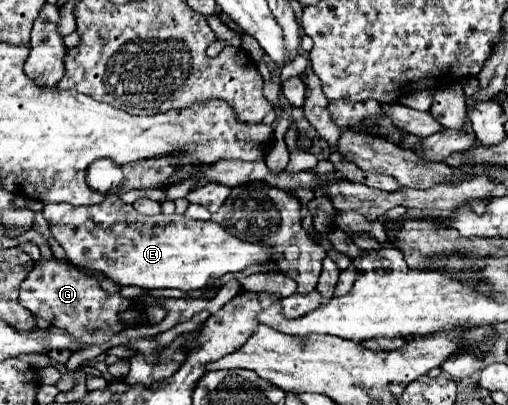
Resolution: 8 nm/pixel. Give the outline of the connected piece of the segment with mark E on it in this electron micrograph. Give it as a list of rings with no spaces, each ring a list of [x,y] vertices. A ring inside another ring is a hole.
[[[107,194],[101,204],[93,206],[71,206],[71,204],[47,204],[43,202],[43,216],[49,220],[53,238],[63,246],[67,260],[79,268],[99,270],[119,286],[139,286],[139,288],[179,288],[183,292],[205,288],[209,280],[221,278],[225,274],[237,274],[253,264],[267,264],[273,260],[273,248],[265,244],[251,244],[237,236],[231,236],[221,224],[213,220],[189,220],[179,214],[157,214],[143,216],[135,212],[133,206],[123,204],[119,196]]]

